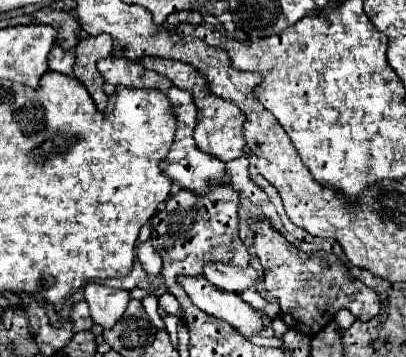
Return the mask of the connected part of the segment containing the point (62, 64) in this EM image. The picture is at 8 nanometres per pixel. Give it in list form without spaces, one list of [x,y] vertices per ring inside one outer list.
[[[55,45],[49,53],[49,69],[63,73],[63,75],[73,75],[73,63],[75,55],[71,51],[63,51],[59,45]]]

